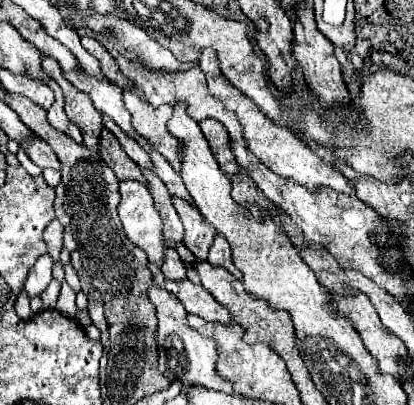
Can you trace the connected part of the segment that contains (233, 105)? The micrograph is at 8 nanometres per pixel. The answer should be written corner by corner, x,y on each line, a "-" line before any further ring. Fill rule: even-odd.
206,48
200,56
200,68
202,72
206,74
206,80
208,80
208,90
210,94
218,96
224,106
232,112
236,112
240,124
242,124
242,130
244,130
244,138
248,142
248,148
250,152
262,162
266,164
272,172
276,172
278,176
282,178
292,178
294,182
306,186
310,192
318,192
322,188
334,188
338,192
344,192
344,194
350,194
354,188
350,186
350,182
344,178
344,174
340,170
336,170
334,166
326,164
320,156
316,156
312,152
310,146
306,146
298,136
294,136
290,130
286,128
278,128
272,120
266,120
266,116
262,116
260,108
248,98
244,96
238,88
234,88
220,72
220,62
218,62
218,56
212,48

